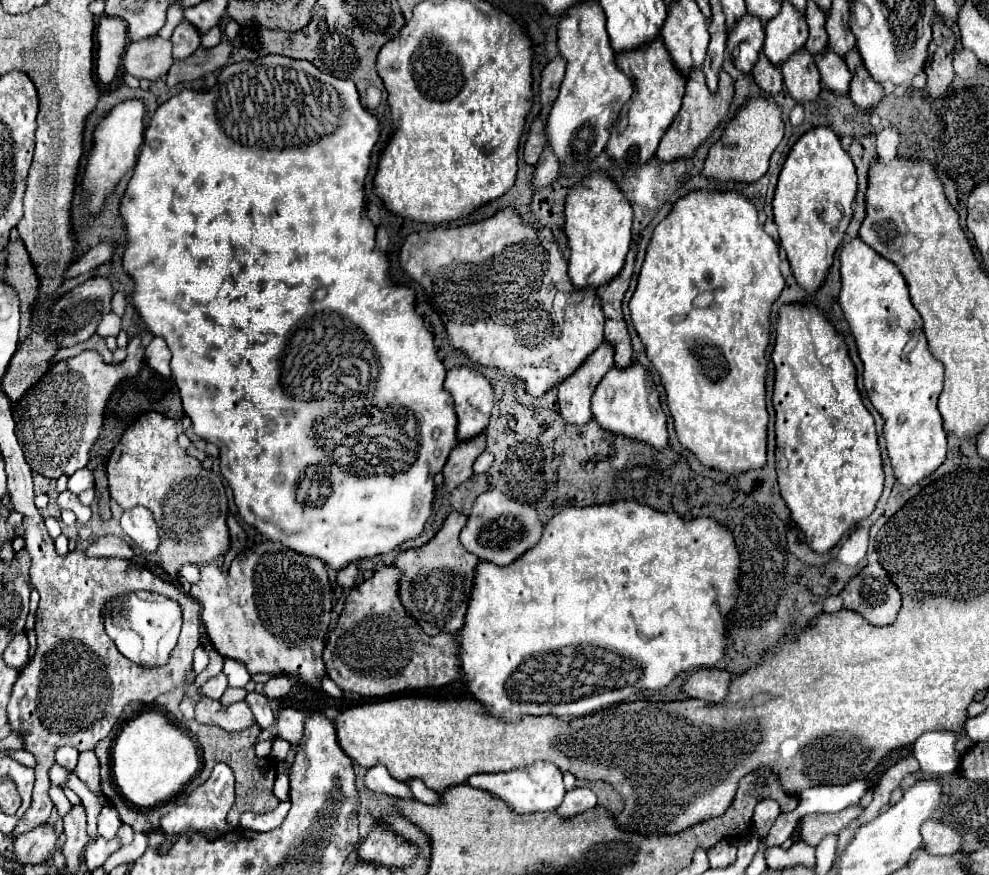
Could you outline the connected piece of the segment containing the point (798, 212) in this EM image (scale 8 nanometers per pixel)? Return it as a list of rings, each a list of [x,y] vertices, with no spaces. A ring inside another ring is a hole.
[[[817,126],[805,132],[791,148],[773,198],[773,214],[779,230],[779,244],[787,254],[793,276],[807,292],[817,290],[833,262],[833,254],[845,236],[853,216],[853,200],[857,194],[855,164],[849,152],[843,150],[839,136]],[[841,204],[841,210],[837,208]],[[823,212],[823,216],[821,216]]]

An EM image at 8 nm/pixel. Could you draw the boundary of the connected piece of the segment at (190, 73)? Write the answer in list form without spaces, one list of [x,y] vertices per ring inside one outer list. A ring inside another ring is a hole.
[[[221,42],[215,48],[199,48],[193,56],[181,62],[173,62],[169,74],[167,74],[167,86],[177,86],[181,82],[191,82],[207,72],[215,72],[217,68],[227,66],[231,56],[231,44]]]

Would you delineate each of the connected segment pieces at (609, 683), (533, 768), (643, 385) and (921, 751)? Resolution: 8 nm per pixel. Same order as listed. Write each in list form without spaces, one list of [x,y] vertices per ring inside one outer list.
[[[617,500],[611,504],[595,506],[567,506],[545,526],[543,538],[519,560],[509,566],[495,566],[481,562],[475,576],[475,592],[471,592],[471,604],[467,610],[465,626],[461,628],[461,666],[467,678],[469,690],[491,714],[503,720],[519,720],[521,716],[543,716],[553,714],[561,718],[581,718],[613,704],[629,700],[641,688],[661,690],[669,686],[681,672],[689,672],[701,666],[717,664],[727,648],[727,620],[741,592],[741,556],[733,540],[733,532],[721,522],[709,516],[697,516],[691,520],[681,518],[675,512],[659,512],[639,502]]]
[[[535,762],[531,766],[525,768],[513,768],[507,772],[495,772],[495,774],[473,774],[467,780],[469,786],[473,788],[483,788],[483,790],[491,790],[491,794],[509,800],[509,802],[517,802],[517,804],[539,804],[539,802],[563,802],[565,796],[565,788],[563,788],[563,774],[559,772],[559,768],[551,762]]]
[[[639,362],[631,364],[631,368],[613,366],[595,388],[591,410],[595,420],[599,420],[601,428],[607,428],[615,434],[621,434],[633,440],[643,440],[653,448],[667,446],[667,416],[661,408],[659,392],[647,368],[641,366]]]
[[[927,732],[923,734],[915,746],[913,756],[921,764],[921,772],[925,774],[947,774],[955,772],[955,764],[959,762],[959,754],[955,750],[955,742],[961,734],[957,732]]]

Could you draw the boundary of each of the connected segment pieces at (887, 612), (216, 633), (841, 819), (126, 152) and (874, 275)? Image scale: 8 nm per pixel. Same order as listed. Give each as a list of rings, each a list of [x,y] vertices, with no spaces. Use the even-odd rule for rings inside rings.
[[[879,562],[867,564],[853,576],[841,592],[841,598],[845,608],[861,612],[875,626],[893,624],[901,608],[901,590]]]
[[[265,540],[237,554],[227,570],[217,562],[201,566],[201,578],[189,594],[201,604],[201,620],[223,658],[243,662],[249,674],[287,670],[301,674],[303,684],[321,688],[319,678],[325,674],[321,654],[331,622],[333,590],[319,558]]]
[[[853,804],[853,806],[847,806],[845,810],[841,810],[837,814],[811,814],[811,816],[805,816],[801,820],[801,828],[799,828],[801,840],[805,840],[811,846],[817,846],[825,836],[829,836],[829,834],[837,836],[861,812],[863,812],[863,808],[859,804]]]
[[[127,100],[127,102],[117,104],[97,126],[97,130],[93,134],[95,146],[89,154],[85,176],[83,176],[83,188],[91,194],[89,202],[85,206],[87,214],[99,214],[105,198],[115,190],[117,182],[135,166],[137,150],[143,142],[143,116],[145,116],[143,102]]]
[[[853,238],[841,248],[839,260],[843,282],[839,304],[865,364],[865,388],[871,404],[885,420],[883,430],[895,478],[911,488],[933,474],[945,460],[947,436],[937,410],[943,364],[937,362],[927,348],[923,320],[911,304],[909,288],[899,268],[879,256],[861,238]],[[911,340],[915,340],[915,348],[905,352]]]

